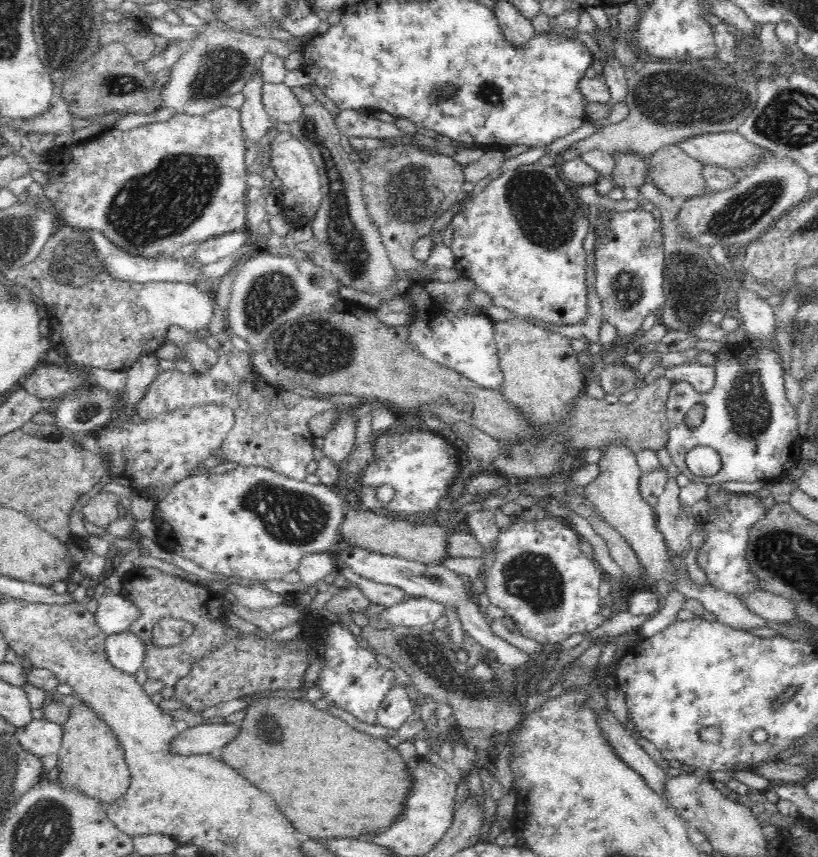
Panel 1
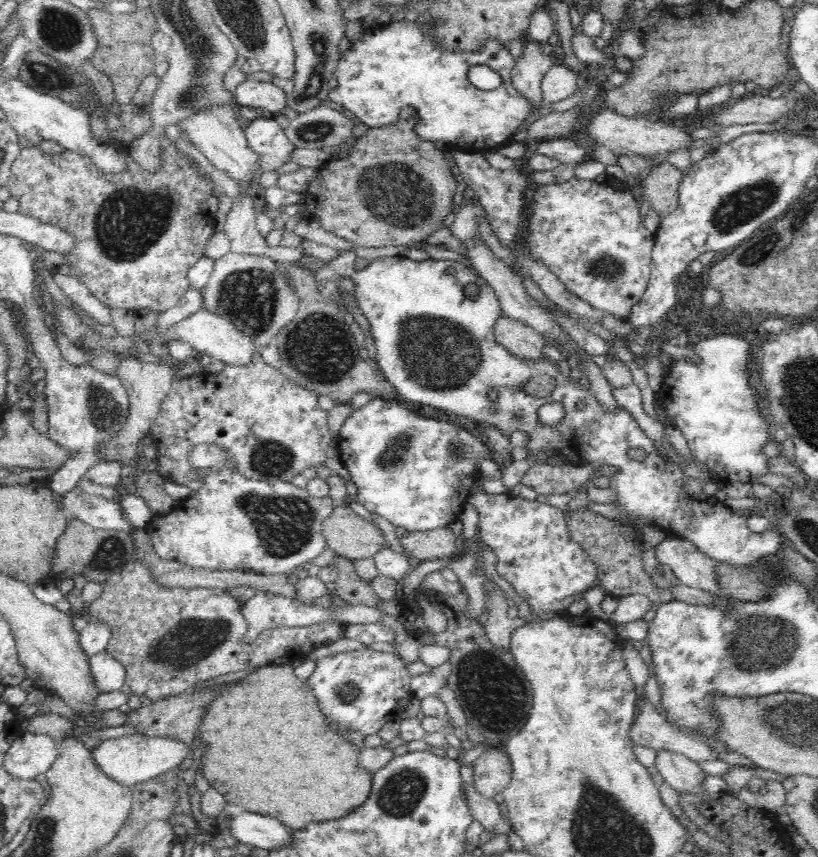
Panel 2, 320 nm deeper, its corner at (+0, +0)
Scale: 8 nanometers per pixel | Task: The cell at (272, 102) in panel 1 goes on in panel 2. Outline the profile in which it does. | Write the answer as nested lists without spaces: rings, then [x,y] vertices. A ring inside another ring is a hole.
[[[246,79],[234,89],[236,106],[264,108],[278,114],[287,106],[287,95],[278,85],[267,79],[266,82]]]

